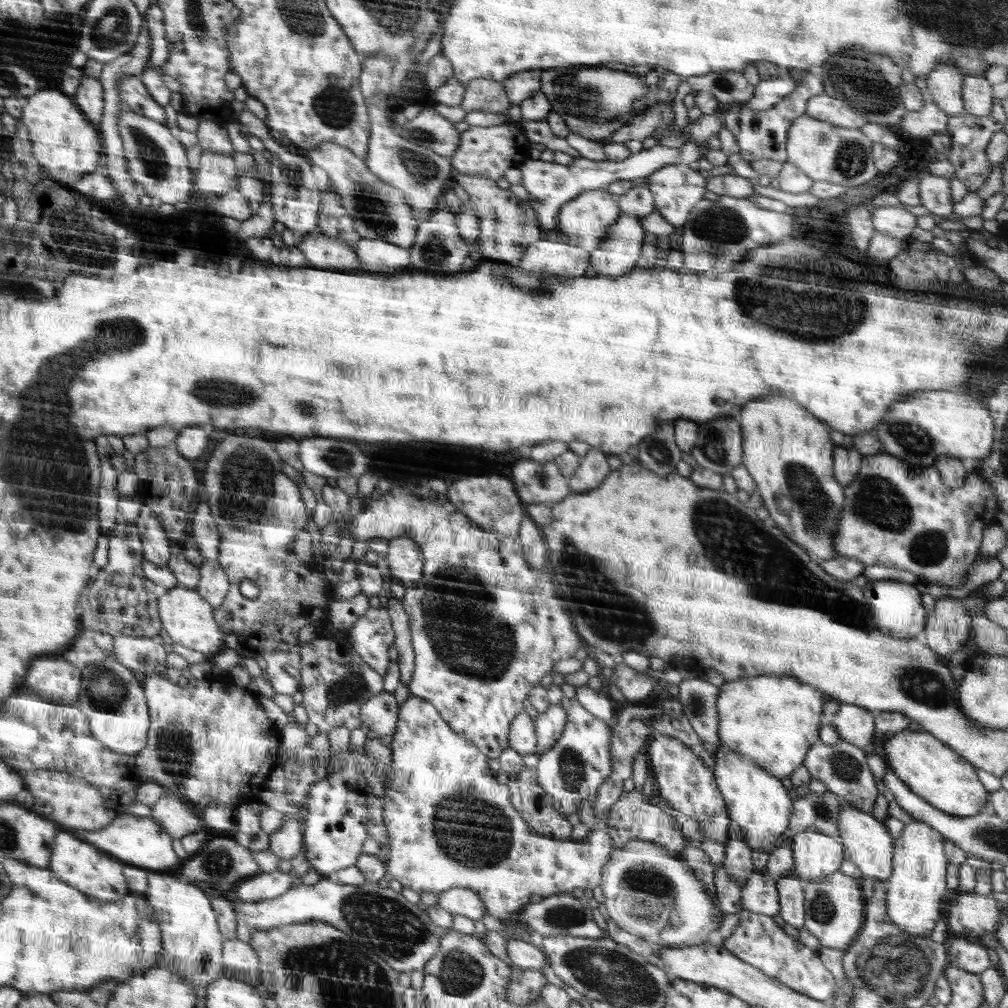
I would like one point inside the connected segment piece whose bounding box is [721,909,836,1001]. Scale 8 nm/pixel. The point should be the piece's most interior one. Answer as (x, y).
(758, 940)

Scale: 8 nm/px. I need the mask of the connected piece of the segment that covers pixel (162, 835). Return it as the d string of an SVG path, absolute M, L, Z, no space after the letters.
M124 812L118 815L116 822L112 821L98 832L84 832L82 838L84 842L94 842L94 846L98 846L100 850L106 850L112 856L130 862L134 866L160 870L160 868L172 868L180 864L180 857L172 850L172 837L151 816L136 818Z

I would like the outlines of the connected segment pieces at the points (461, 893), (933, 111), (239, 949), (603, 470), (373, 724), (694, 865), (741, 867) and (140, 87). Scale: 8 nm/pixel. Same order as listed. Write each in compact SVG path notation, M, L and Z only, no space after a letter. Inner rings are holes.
M449 889L439 897L438 906L452 915L459 914L475 921L482 919L482 916L487 912L485 904L474 890Z
M925 100L920 110L905 113L900 126L910 138L925 138L936 133L946 133L948 119L949 114L936 103Z
M225 940L224 942L224 971L230 972L230 977L238 976L240 980L250 980L250 985L258 985L261 976L259 958L254 949L240 940ZM242 972L242 976L240 976ZM248 976L248 978L246 978Z
M596 448L584 454L581 466L569 477L571 492L580 494L600 486L600 482L612 471L607 462L608 458L608 455Z
M382 691L362 705L361 719L379 736L392 736L397 727L399 704L394 692Z
M688 837L689 841L683 850L683 860L688 864L692 874L702 882L704 890L708 892L710 900L717 904L715 894L715 870L710 864L708 855L700 847L700 844L696 844L692 839Z
M736 827L733 837L725 842L725 859L723 868L726 874L736 881L736 886L744 886L746 880L753 874L754 866L751 859L751 848L743 839L744 832Z
M141 75L125 76L120 79L120 98L134 110L146 118L157 119L158 122L167 122L166 112L161 103L158 103L148 91Z

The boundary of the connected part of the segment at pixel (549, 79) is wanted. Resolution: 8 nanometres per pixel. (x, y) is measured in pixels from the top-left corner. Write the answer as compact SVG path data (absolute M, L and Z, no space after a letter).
M658 66L651 68L649 74L640 74L642 78L608 68L547 68L541 71L540 89L546 95L552 110L566 118L566 126L570 132L582 134L588 140L608 142L612 132L630 124L650 106L668 104L672 106L672 110L674 108L680 77Z

